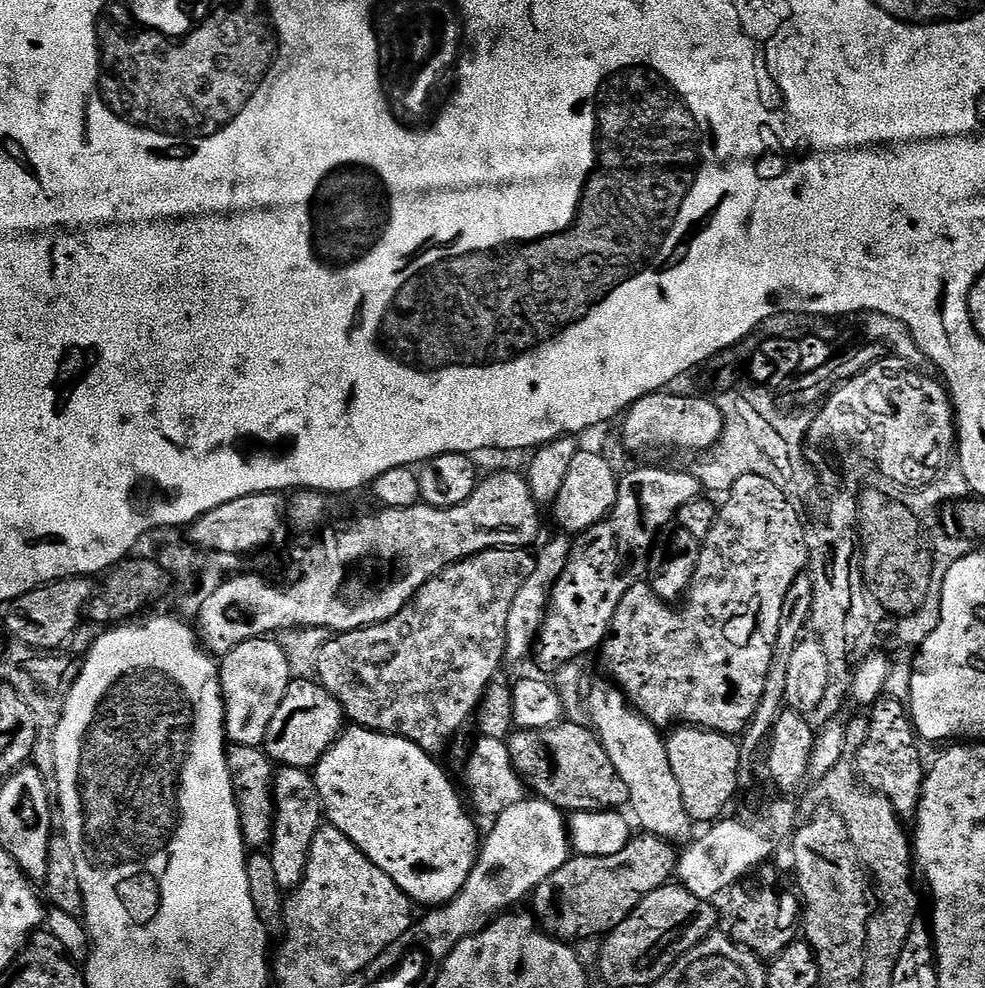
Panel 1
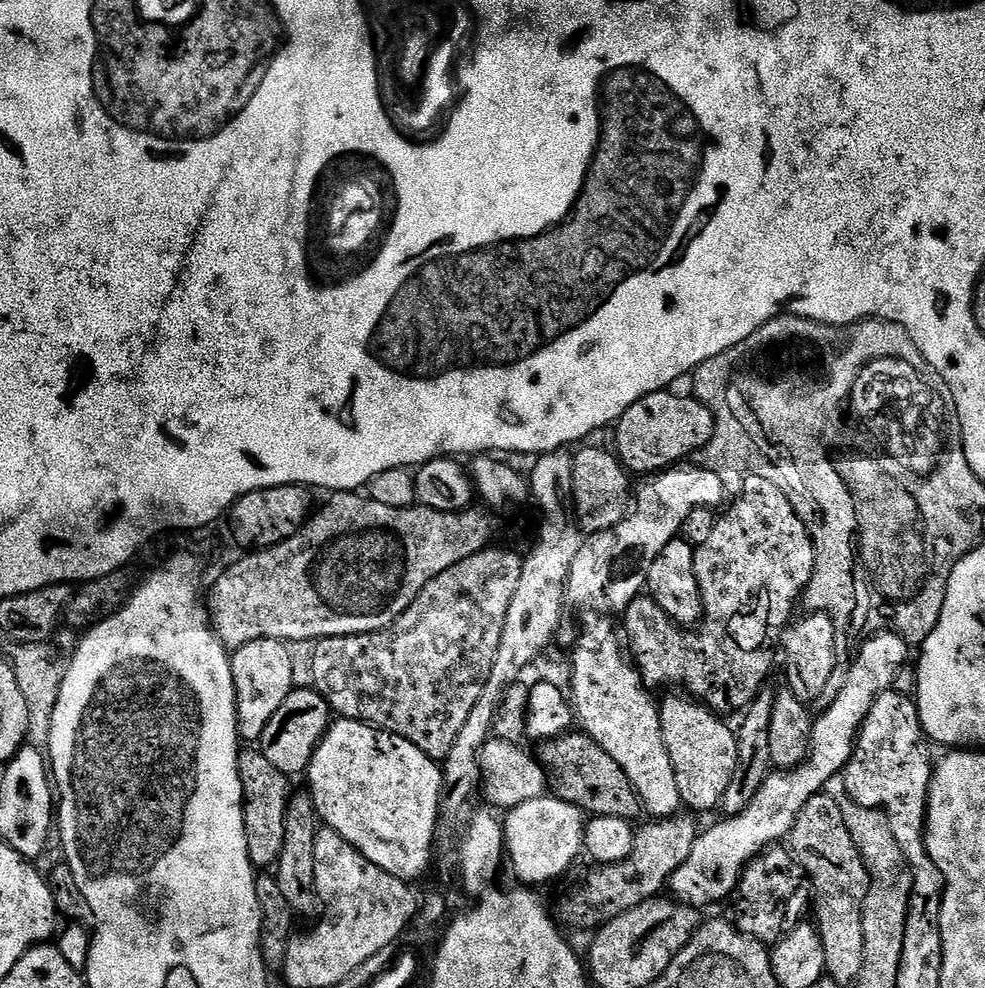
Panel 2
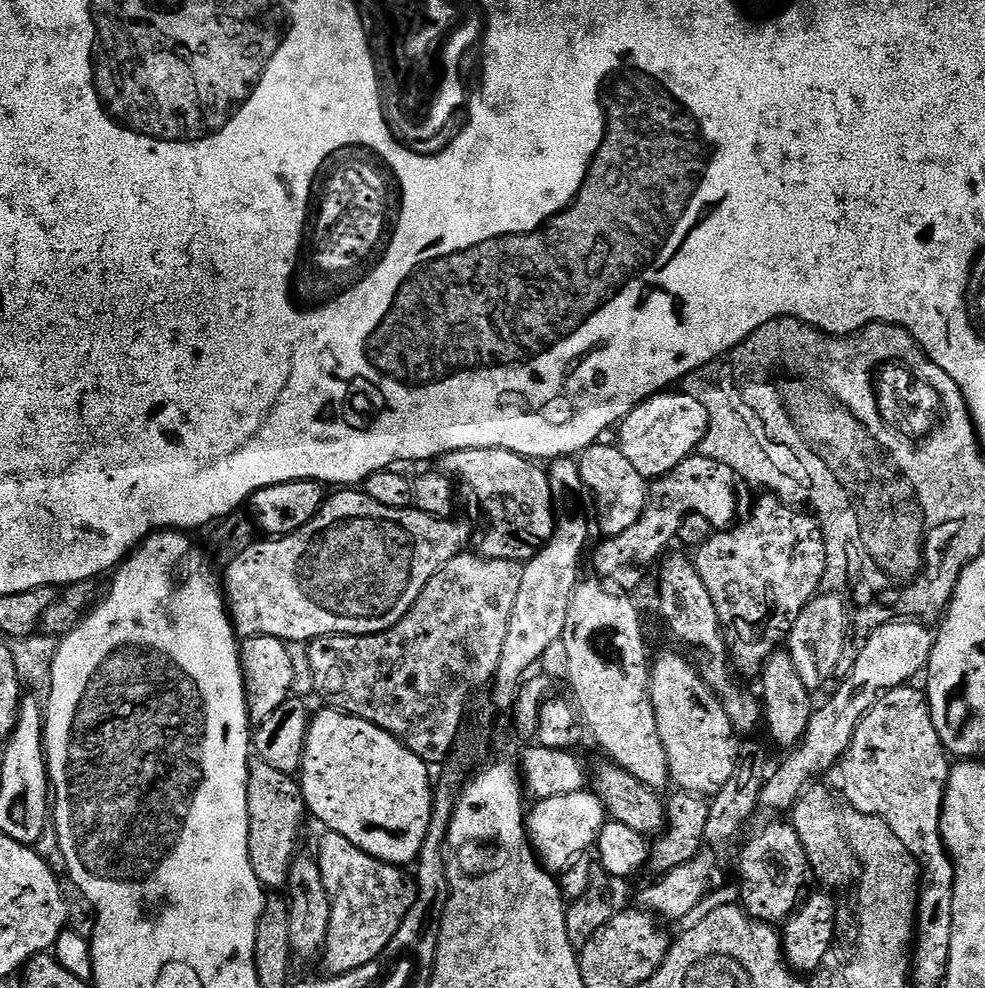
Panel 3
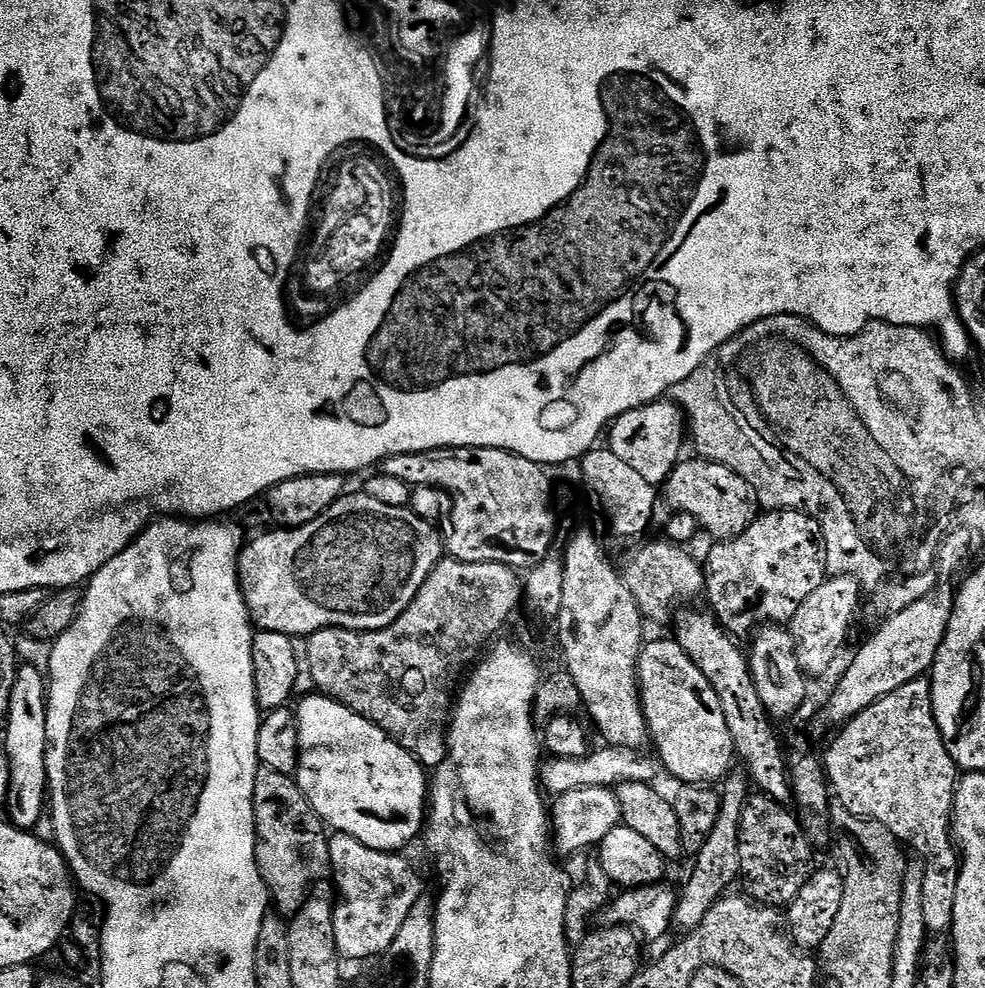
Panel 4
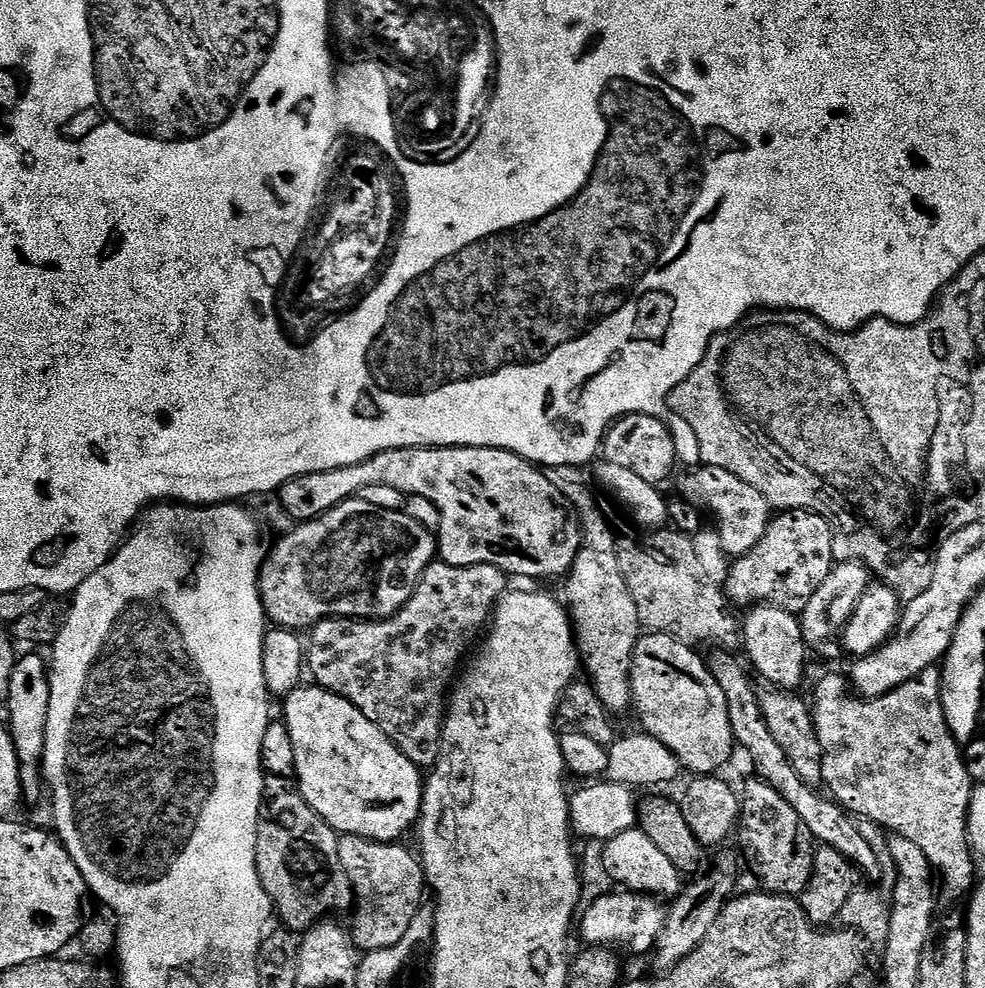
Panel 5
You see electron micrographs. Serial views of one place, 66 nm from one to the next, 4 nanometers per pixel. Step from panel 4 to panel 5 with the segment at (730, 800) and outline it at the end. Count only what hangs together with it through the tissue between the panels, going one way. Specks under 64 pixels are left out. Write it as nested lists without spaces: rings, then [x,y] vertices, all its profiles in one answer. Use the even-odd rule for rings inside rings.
[[[712,872],[709,876],[694,881],[689,888],[687,885],[680,895],[671,901],[672,909],[667,909],[662,934],[656,939],[654,957],[656,956],[656,964],[660,967],[657,969],[673,968],[681,958],[688,956],[700,944],[713,921],[733,895],[732,888],[728,885],[731,880],[732,876],[728,872]]]

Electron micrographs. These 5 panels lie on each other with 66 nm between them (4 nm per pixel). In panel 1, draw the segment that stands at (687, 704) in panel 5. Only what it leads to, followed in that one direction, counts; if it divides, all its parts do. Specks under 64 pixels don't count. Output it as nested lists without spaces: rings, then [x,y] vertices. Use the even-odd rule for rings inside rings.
[[[695,726],[677,727],[672,734],[673,736],[669,735],[666,740],[670,770],[674,770],[674,778],[678,778],[686,814],[697,825],[719,821],[725,815],[724,807],[735,798],[740,788],[739,743],[731,736],[723,736],[720,732],[711,732],[708,728]]]

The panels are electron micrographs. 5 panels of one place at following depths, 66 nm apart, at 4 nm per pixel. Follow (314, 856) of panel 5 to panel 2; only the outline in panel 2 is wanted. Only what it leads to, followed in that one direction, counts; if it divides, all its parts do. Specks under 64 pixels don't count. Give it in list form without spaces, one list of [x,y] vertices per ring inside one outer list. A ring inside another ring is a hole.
[[[248,746],[240,753],[240,777],[244,791],[244,829],[246,830],[246,846],[248,857],[252,859],[252,867],[257,870],[268,870],[276,864],[282,854],[282,846],[286,838],[286,818],[288,802],[294,795],[290,778],[282,774],[282,770],[267,760],[259,747]]]

